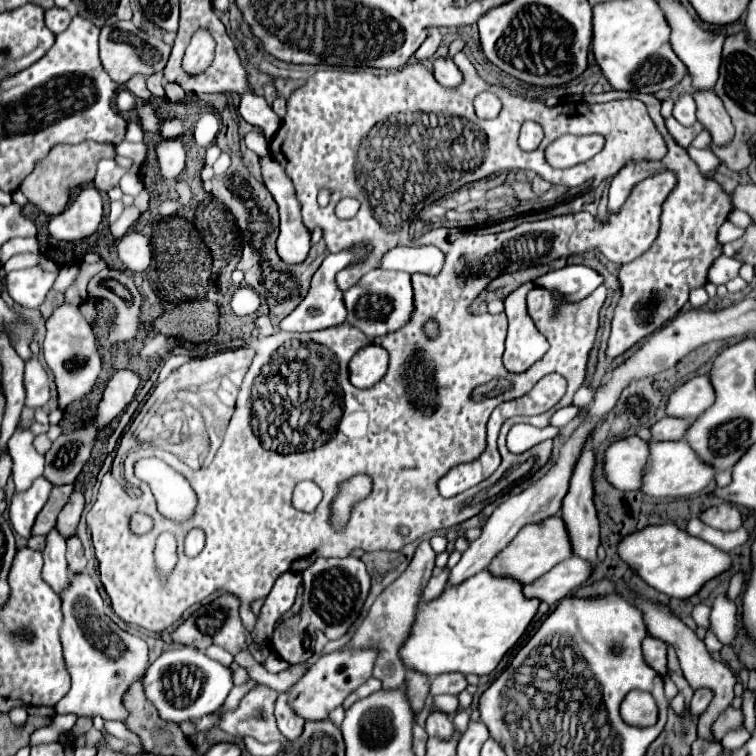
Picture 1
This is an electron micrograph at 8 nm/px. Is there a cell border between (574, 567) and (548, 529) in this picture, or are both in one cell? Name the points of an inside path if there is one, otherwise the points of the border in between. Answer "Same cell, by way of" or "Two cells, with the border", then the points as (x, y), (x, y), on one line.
Two cells, with the border (524, 585), (531, 584), (537, 578), (548, 574), (551, 568), (560, 564), (563, 560), (572, 558), (574, 555)

